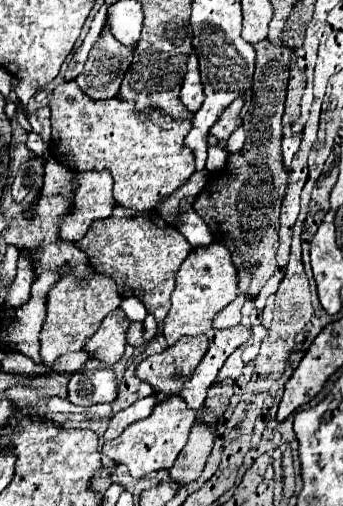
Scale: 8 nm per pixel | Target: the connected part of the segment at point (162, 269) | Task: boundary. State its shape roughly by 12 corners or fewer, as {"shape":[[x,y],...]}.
{"shape":[[116,205],[76,243],[154,313],[192,249],[156,211]]}

